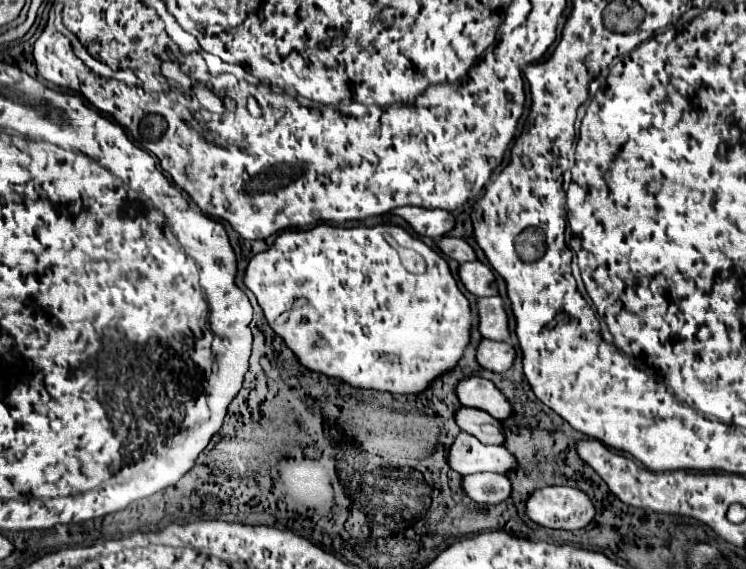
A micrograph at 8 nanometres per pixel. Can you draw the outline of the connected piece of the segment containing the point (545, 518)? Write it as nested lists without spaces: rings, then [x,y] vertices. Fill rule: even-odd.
[[[550,486],[534,490],[526,500],[526,516],[550,530],[580,530],[594,518],[590,498],[570,486]]]

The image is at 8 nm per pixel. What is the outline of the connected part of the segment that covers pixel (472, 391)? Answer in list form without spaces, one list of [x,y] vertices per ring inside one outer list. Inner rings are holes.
[[[468,376],[458,380],[458,384],[454,386],[454,394],[458,396],[462,406],[484,410],[498,420],[508,418],[512,412],[512,406],[500,394],[500,390],[490,380],[484,380],[480,376]]]

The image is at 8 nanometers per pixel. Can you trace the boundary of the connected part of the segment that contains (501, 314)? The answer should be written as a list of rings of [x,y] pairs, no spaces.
[[[500,296],[478,298],[478,332],[482,338],[502,342],[508,338],[508,320]]]

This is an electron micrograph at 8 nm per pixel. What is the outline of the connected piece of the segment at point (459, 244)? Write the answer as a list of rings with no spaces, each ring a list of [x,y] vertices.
[[[444,236],[444,238],[440,238],[440,240],[436,242],[436,246],[438,246],[438,250],[440,250],[444,256],[448,256],[448,258],[460,262],[460,264],[462,264],[462,262],[476,260],[476,254],[474,254],[472,246],[470,246],[466,240],[462,240],[462,238]]]

